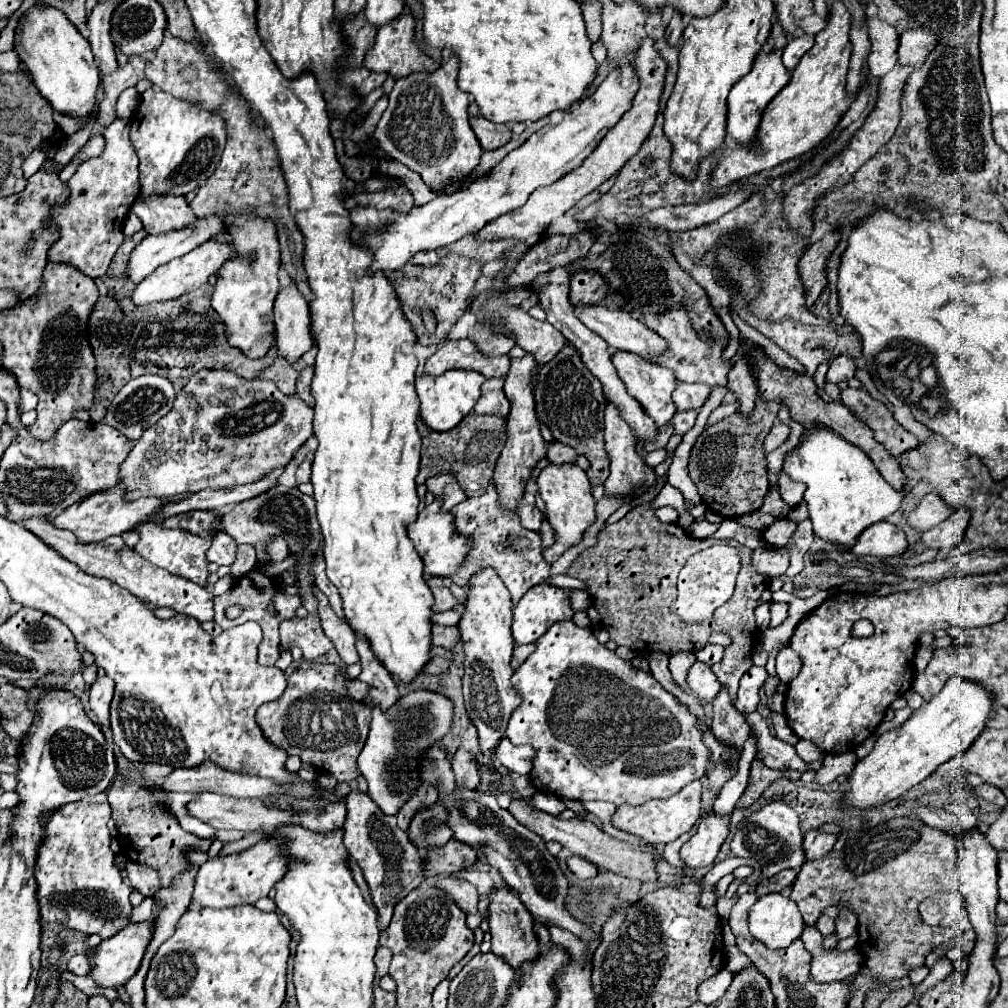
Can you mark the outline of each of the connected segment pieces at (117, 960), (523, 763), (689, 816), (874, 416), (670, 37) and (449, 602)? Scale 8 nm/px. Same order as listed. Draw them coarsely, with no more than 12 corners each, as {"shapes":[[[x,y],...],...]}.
{"shapes":[[[155,919],[101,941],[89,975],[115,987],[137,973]],[[505,737],[495,757],[513,773],[529,775],[535,749]],[[701,781],[617,807],[611,825],[667,845],[701,817]],[[843,389],[843,403],[897,457],[921,445],[865,389]],[[681,13],[671,17],[665,33],[669,45],[681,43],[685,19]],[[427,577],[435,595],[435,611],[449,611],[457,599],[445,587],[443,579]]]}

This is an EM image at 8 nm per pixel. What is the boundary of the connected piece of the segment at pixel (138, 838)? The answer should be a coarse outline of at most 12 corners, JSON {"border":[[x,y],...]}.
{"border":[[145,787],[111,789],[121,853],[157,867],[162,888],[187,865],[183,831]]}

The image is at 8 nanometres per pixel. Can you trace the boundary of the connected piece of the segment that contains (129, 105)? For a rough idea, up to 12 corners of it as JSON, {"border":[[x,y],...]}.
{"border":[[125,89],[117,101],[117,115],[129,119],[137,109],[139,93]]}

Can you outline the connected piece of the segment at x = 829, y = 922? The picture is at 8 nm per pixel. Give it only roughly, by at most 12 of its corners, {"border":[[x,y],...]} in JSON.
{"border":[[823,915],[815,921],[823,937],[835,933],[835,919]]}

